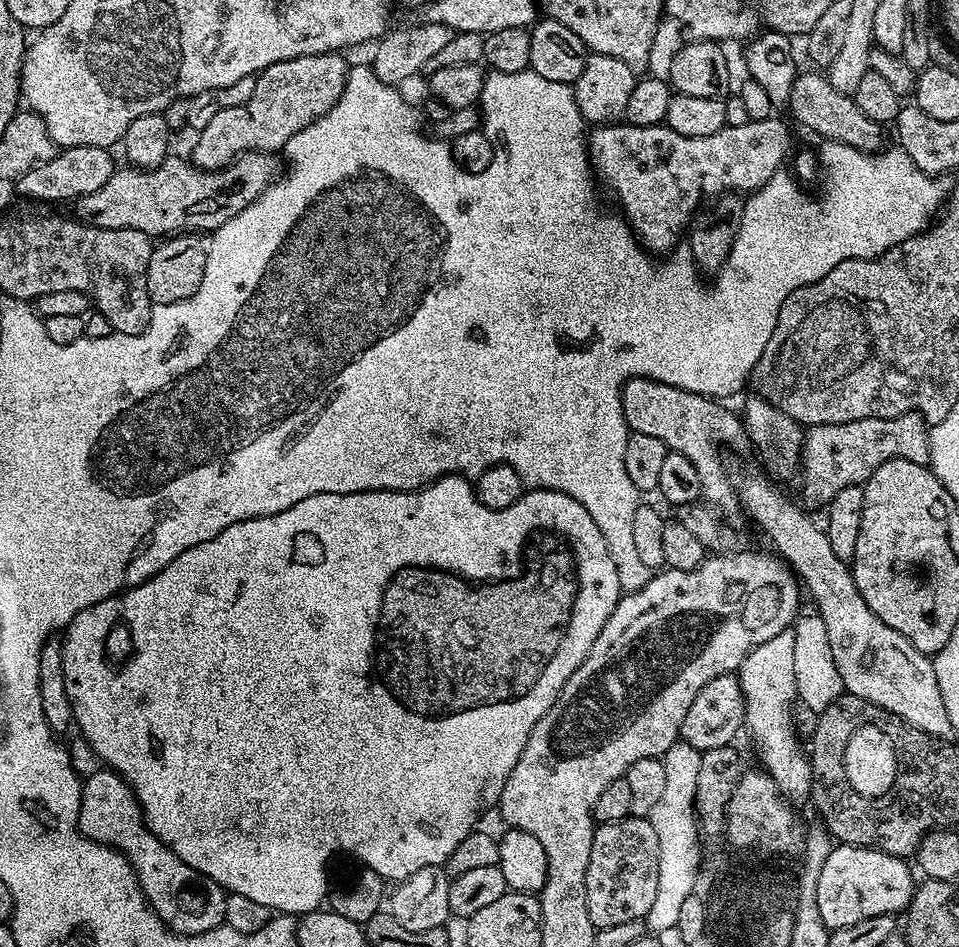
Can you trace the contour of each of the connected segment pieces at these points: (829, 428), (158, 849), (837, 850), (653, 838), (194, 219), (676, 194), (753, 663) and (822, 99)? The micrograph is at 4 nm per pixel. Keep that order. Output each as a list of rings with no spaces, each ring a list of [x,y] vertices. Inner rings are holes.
[[[907,412],[894,418],[862,418],[858,422],[846,422],[845,424],[813,424],[804,432],[802,443],[802,469],[804,468],[804,496],[812,504],[827,506],[838,494],[838,490],[844,490],[851,484],[861,486],[882,466],[882,462],[891,460],[905,460],[906,462],[918,462],[928,464],[928,433],[929,425],[924,417],[916,412]]]
[[[104,766],[100,771],[83,777],[80,790],[80,832],[99,844],[117,848],[128,857],[136,870],[136,877],[144,896],[155,908],[168,908],[168,900],[172,896],[180,896],[180,888],[184,888],[184,880],[180,876],[188,876],[168,852],[164,852],[164,844],[146,826],[144,815],[140,809],[134,790],[117,772]],[[152,856],[164,856],[164,864],[168,868],[144,868],[144,864],[160,864],[160,860],[152,860]]]
[[[837,843],[822,874],[818,874],[818,914],[830,930],[854,926],[866,918],[896,916],[907,909],[914,891],[913,869],[907,859],[891,856],[876,848]]]
[[[627,816],[618,822],[596,824],[590,842],[590,862],[586,866],[586,906],[590,922],[597,930],[621,925],[635,919],[645,919],[654,898],[658,898],[658,834],[643,816]]]
[[[245,152],[236,157],[225,168],[217,168],[208,172],[204,168],[197,168],[191,159],[184,160],[176,154],[170,154],[157,168],[133,168],[131,166],[117,167],[116,172],[94,194],[86,194],[75,201],[75,219],[94,227],[109,228],[110,230],[142,230],[153,238],[164,238],[169,234],[179,233],[181,230],[200,230],[221,228],[234,214],[242,214],[250,202],[254,202],[277,179],[282,172],[282,164],[271,152]]]
[[[776,119],[749,120],[747,126],[725,126],[718,130],[718,134],[706,134],[706,138],[686,138],[686,134],[674,134],[674,130],[664,124],[634,126],[627,122],[617,122],[596,126],[588,136],[590,163],[595,175],[599,179],[601,176],[620,199],[624,207],[622,215],[632,225],[641,245],[649,253],[668,254],[681,243],[693,216],[701,207],[700,199],[703,196],[716,198],[721,193],[751,194],[770,182],[772,175],[785,167],[784,159],[792,144],[792,132]]]
[[[792,629],[753,648],[739,666],[738,679],[744,692],[745,729],[750,732],[760,750],[763,769],[792,807],[806,806],[811,792],[811,764],[805,749],[802,750],[800,746],[792,713],[797,697]]]
[[[801,71],[796,77],[794,86],[790,86],[790,98],[787,109],[792,110],[792,116],[804,128],[809,128],[821,141],[833,140],[839,144],[852,146],[860,152],[877,153],[885,143],[881,125],[875,124],[852,101],[851,96],[842,94],[830,86],[827,75],[816,72]]]

